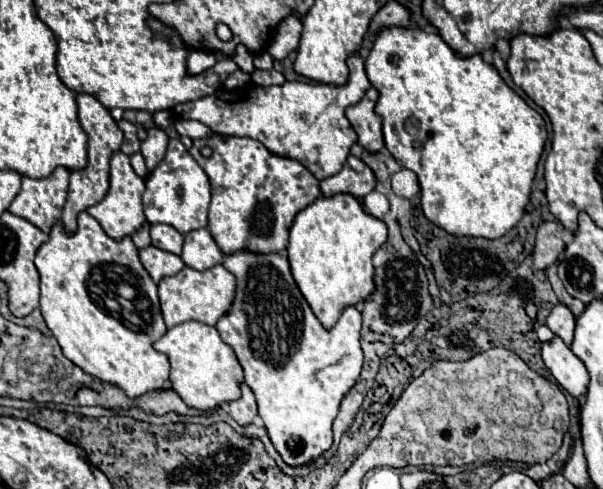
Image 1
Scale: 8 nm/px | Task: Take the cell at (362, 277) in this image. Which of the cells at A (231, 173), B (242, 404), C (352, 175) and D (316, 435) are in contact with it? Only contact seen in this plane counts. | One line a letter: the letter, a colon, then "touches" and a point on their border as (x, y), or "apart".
A: touches (294, 218)
B: apart
C: touches (342, 192)
D: touches (308, 303)

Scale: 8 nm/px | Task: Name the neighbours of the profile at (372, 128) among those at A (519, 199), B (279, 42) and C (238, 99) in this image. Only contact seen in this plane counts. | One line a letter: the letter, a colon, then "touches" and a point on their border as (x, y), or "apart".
A: touches (379, 114)
B: apart
C: touches (348, 118)

